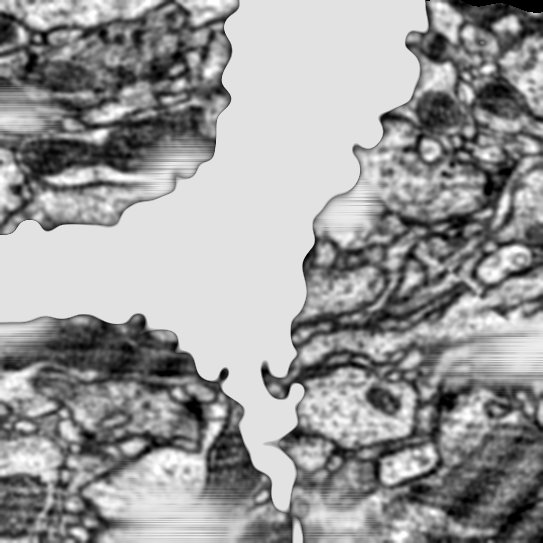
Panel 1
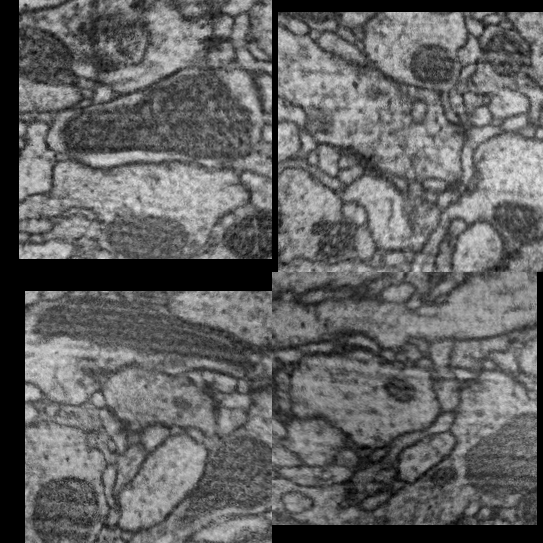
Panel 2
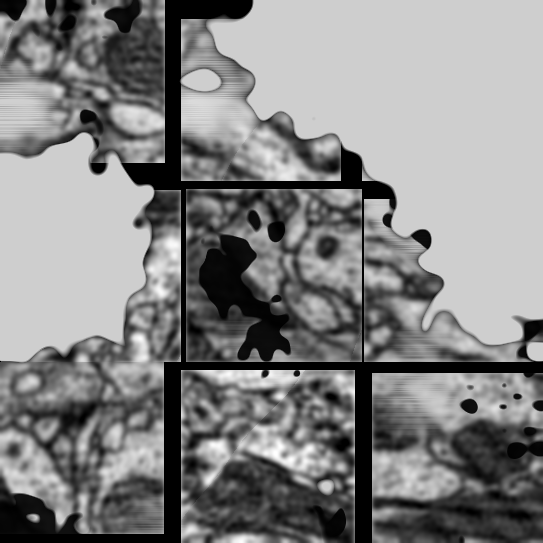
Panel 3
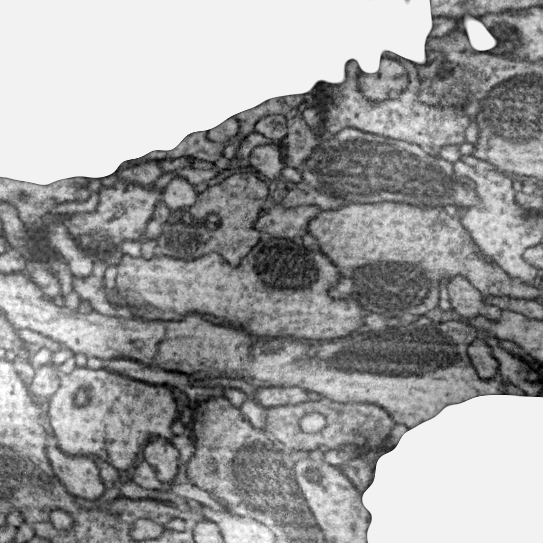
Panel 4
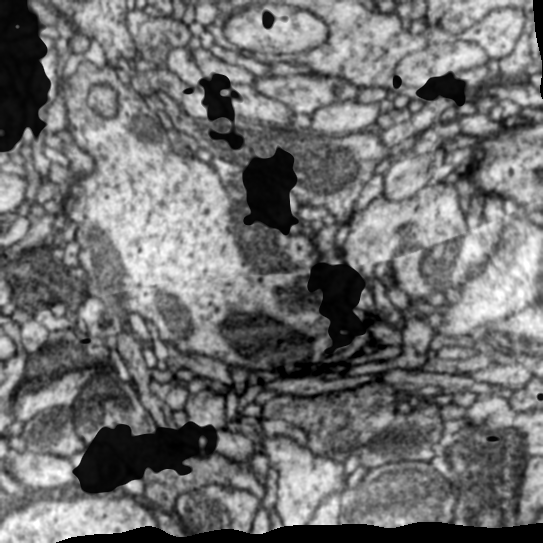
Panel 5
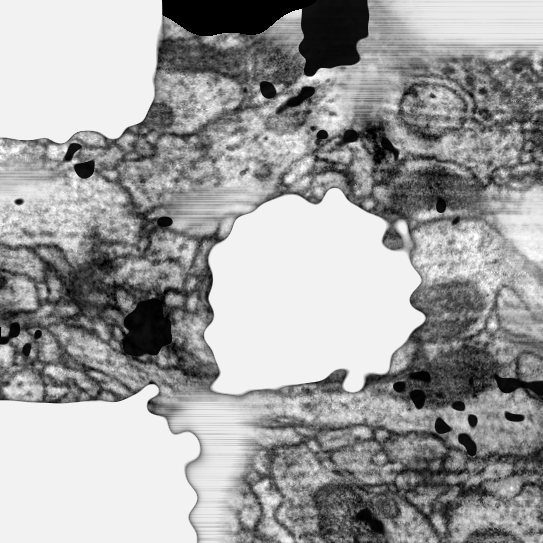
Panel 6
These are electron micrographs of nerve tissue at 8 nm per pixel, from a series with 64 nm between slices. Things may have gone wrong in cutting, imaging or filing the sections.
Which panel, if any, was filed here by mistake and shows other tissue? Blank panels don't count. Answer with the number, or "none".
5

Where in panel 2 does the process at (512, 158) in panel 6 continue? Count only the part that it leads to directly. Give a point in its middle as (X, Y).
(174, 45)

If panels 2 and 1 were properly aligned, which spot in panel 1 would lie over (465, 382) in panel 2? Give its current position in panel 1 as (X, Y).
(449, 393)

